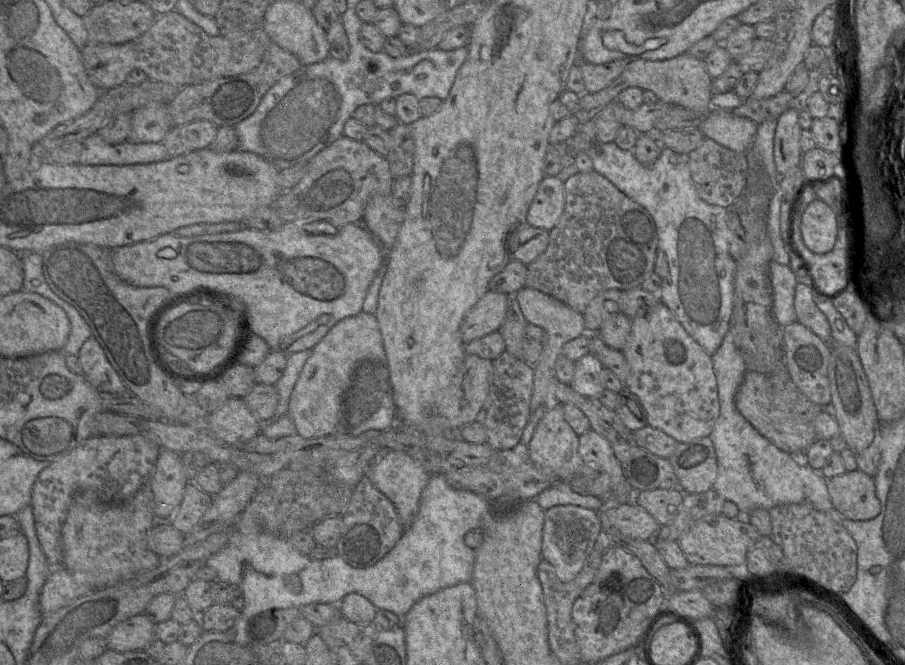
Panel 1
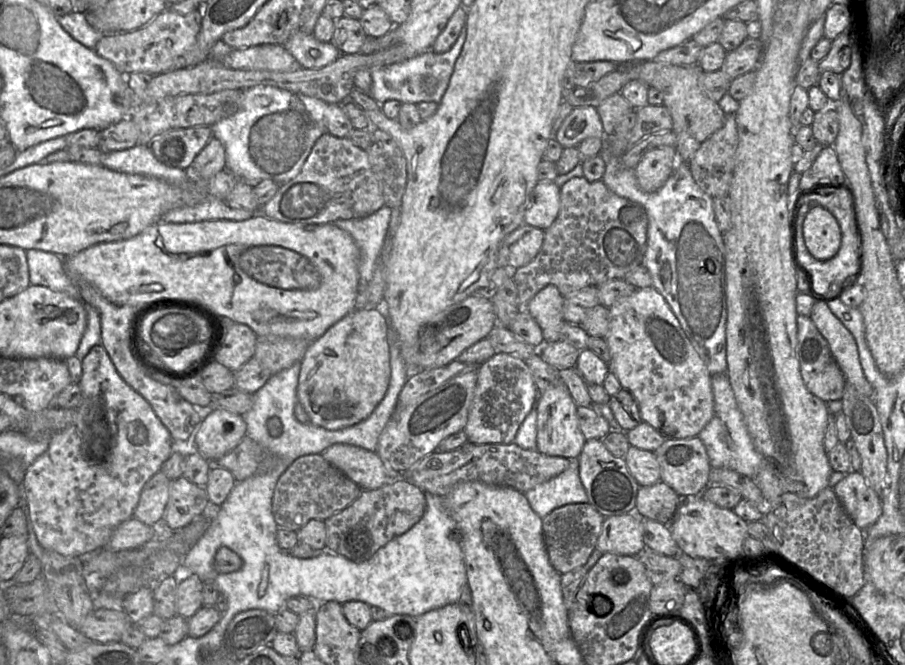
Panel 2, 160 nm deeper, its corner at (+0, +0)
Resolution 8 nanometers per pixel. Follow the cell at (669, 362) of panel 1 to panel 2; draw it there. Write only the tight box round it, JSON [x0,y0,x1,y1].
[604,287,714,440]

